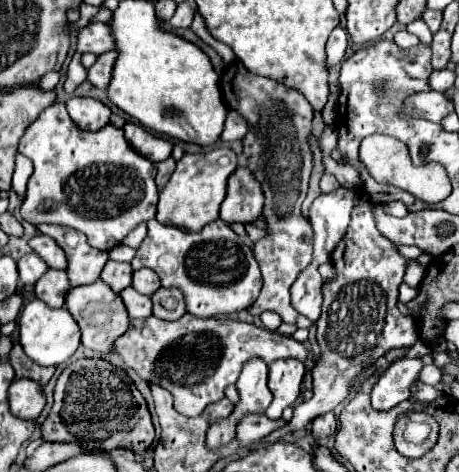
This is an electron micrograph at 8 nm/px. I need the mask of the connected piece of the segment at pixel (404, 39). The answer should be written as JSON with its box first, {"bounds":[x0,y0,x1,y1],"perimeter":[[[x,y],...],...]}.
{"bounds":[394,29,420,49],"perimeter":[[[400,29],[400,31],[394,35],[394,41],[396,41],[396,45],[398,45],[400,49],[408,49],[408,47],[414,47],[414,45],[420,43],[420,39],[418,39],[416,35],[408,33],[406,29]]]}

